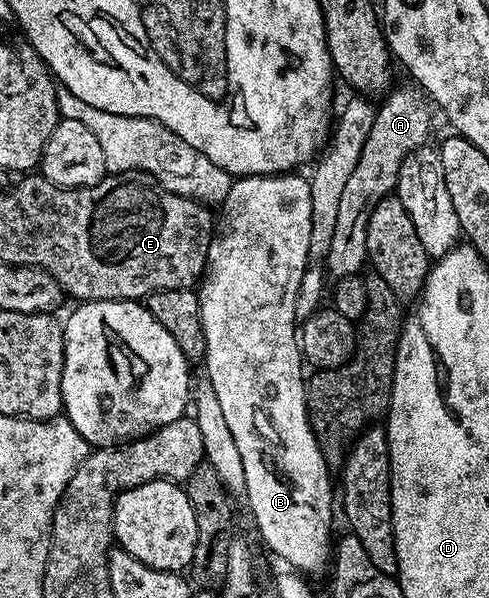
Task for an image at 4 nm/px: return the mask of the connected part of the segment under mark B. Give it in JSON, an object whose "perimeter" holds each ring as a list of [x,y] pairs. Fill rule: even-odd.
{"perimeter":[[[291,172],[289,174],[257,174],[256,176],[248,176],[247,178],[235,177],[230,184],[230,191],[228,196],[220,203],[220,210],[222,210],[222,218],[217,219],[216,222],[216,236],[210,241],[208,248],[208,256],[206,257],[206,269],[200,279],[200,285],[197,287],[196,293],[198,295],[198,302],[200,304],[200,316],[202,317],[202,327],[204,328],[204,338],[206,340],[206,356],[204,359],[204,373],[212,380],[212,388],[216,388],[216,396],[220,399],[220,404],[224,411],[224,416],[228,423],[228,429],[232,432],[232,437],[236,440],[236,448],[240,448],[240,460],[244,460],[244,478],[246,480],[246,488],[244,491],[245,498],[250,500],[250,508],[254,516],[254,522],[258,525],[258,532],[266,541],[266,546],[278,558],[283,558],[287,567],[293,568],[295,571],[301,572],[303,575],[311,576],[310,574],[318,574],[322,569],[327,569],[328,563],[332,558],[332,538],[330,542],[330,525],[334,522],[334,510],[336,506],[336,486],[330,483],[331,467],[326,461],[326,457],[322,454],[322,449],[318,443],[318,438],[314,434],[314,429],[310,426],[310,415],[306,413],[306,383],[307,379],[302,378],[302,366],[304,367],[304,359],[300,349],[300,338],[296,333],[296,296],[300,288],[300,280],[304,276],[306,267],[311,261],[310,257],[310,241],[312,240],[312,224],[314,223],[314,209],[312,208],[312,200],[315,196],[315,191],[312,186],[309,186],[304,179],[301,178],[301,173]]]}

